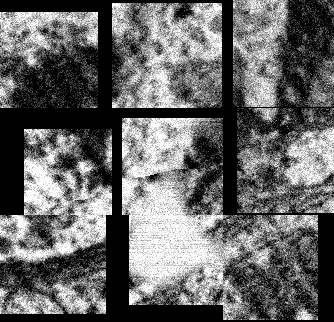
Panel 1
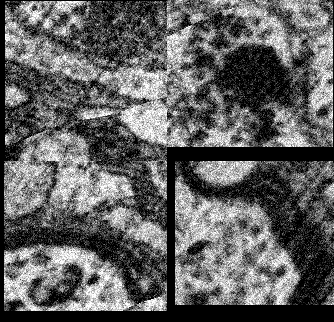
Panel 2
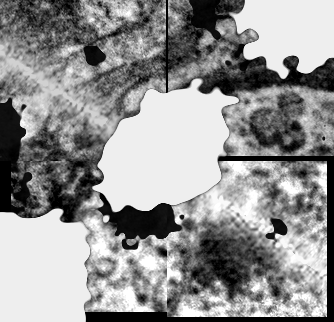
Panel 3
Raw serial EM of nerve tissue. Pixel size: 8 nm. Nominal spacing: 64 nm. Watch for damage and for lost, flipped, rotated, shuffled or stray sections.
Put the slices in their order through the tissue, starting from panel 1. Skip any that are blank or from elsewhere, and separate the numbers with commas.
1, 3, 2

